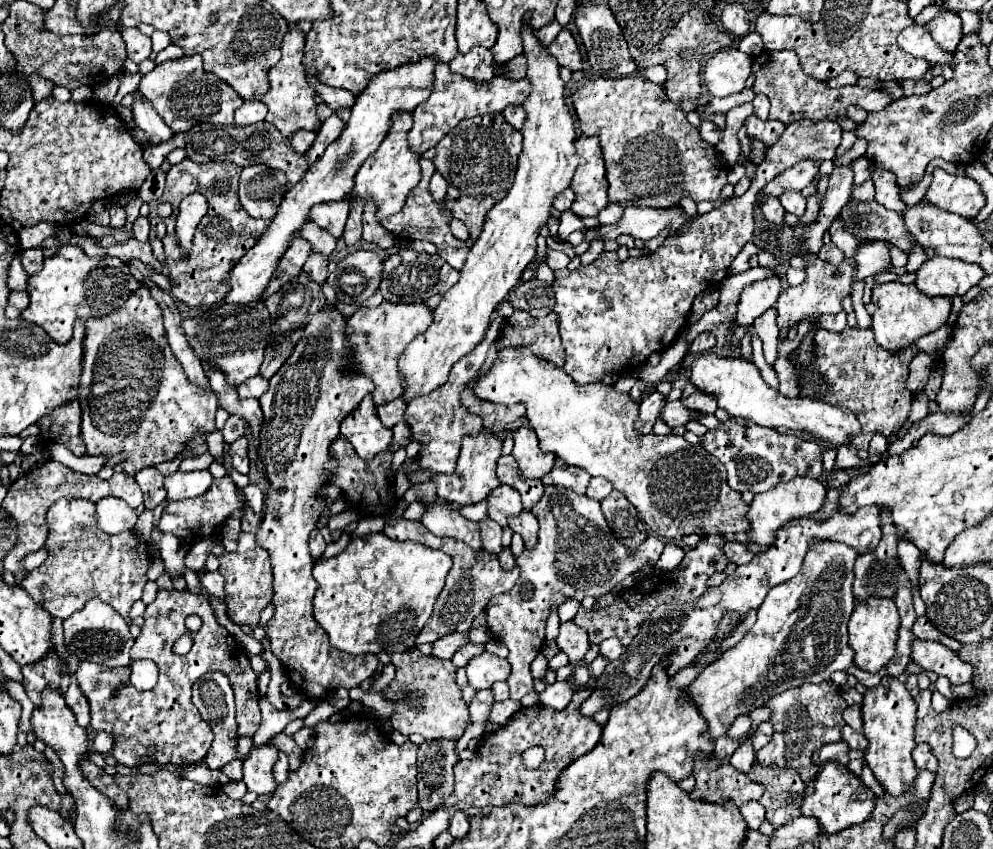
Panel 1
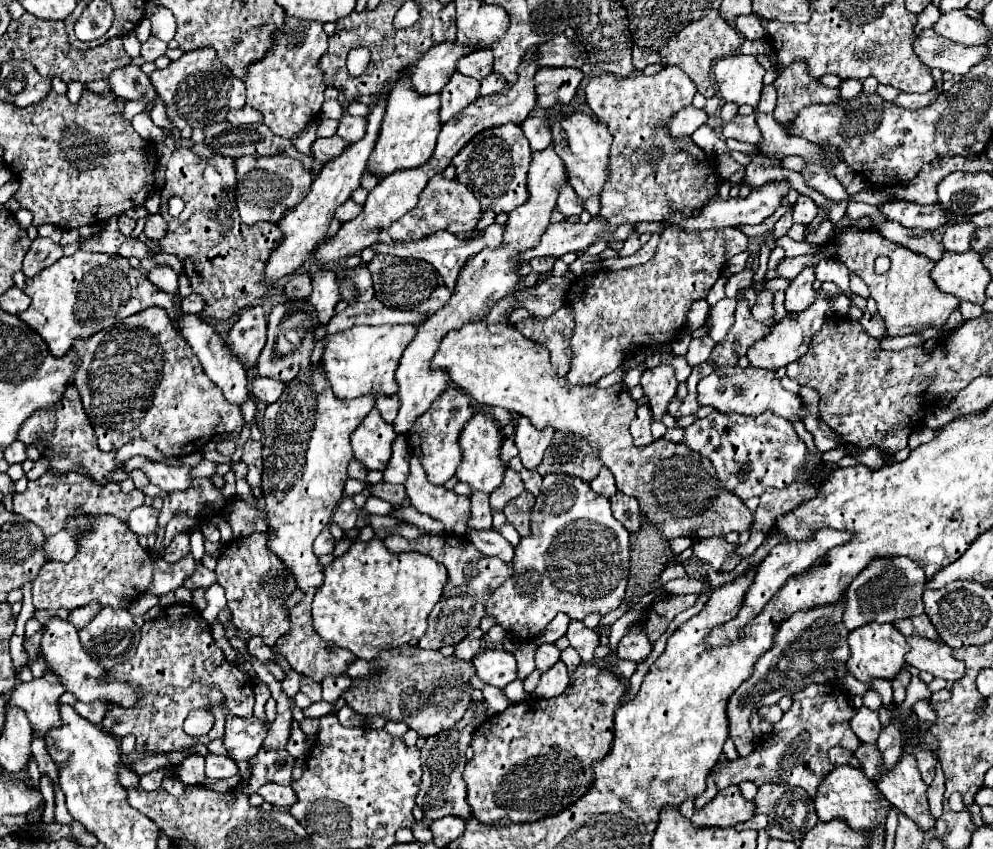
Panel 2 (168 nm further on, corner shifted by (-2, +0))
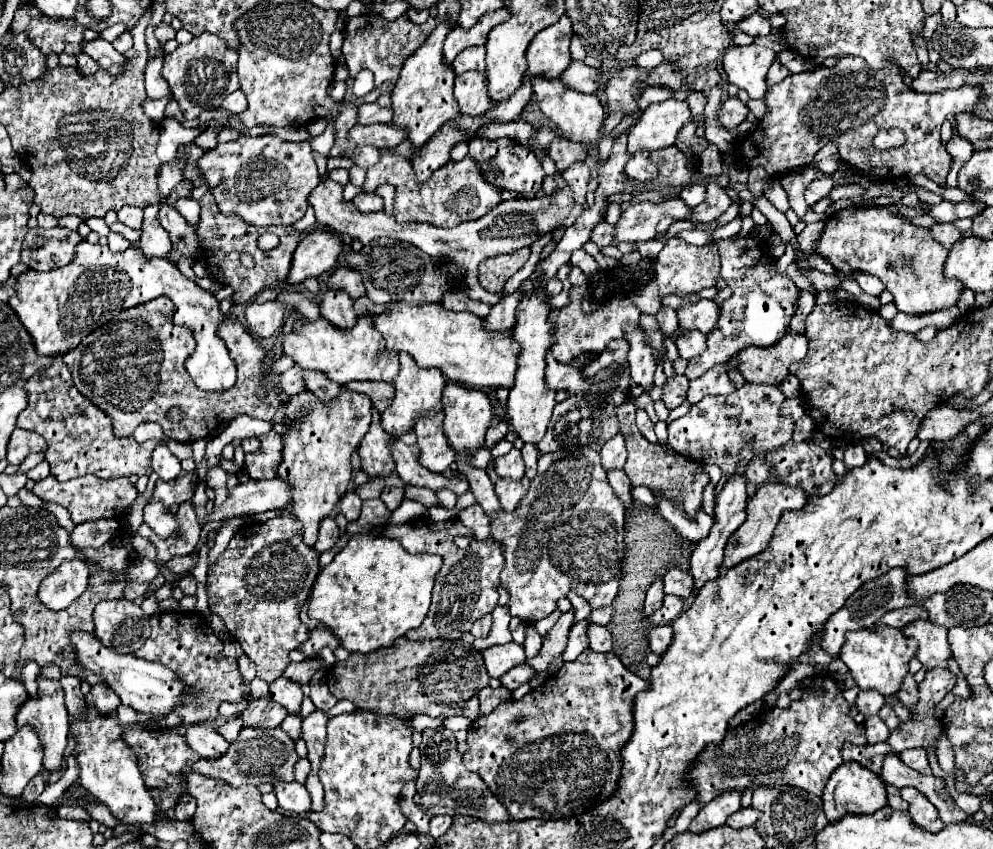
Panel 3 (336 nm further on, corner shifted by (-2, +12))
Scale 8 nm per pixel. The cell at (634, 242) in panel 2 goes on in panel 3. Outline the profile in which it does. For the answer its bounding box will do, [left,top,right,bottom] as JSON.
[590,220,614,248]

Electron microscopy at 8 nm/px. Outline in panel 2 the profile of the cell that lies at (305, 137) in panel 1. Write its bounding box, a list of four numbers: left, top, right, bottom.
[310,136,348,164]

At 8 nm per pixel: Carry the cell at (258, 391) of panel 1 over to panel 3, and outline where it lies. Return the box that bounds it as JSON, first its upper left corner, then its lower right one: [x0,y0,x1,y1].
[278,366,308,396]

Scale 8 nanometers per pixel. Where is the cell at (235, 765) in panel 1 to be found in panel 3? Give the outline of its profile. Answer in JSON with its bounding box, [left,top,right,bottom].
[184,722,230,758]

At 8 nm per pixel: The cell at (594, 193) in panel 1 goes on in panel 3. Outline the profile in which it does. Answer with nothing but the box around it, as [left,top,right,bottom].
[530,74,604,152]

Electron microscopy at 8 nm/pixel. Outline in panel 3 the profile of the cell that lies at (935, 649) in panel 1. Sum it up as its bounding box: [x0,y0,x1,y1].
[904,620,952,670]

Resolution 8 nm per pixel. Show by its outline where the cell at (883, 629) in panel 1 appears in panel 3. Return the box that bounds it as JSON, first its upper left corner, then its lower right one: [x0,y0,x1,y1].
[840,628,918,696]

